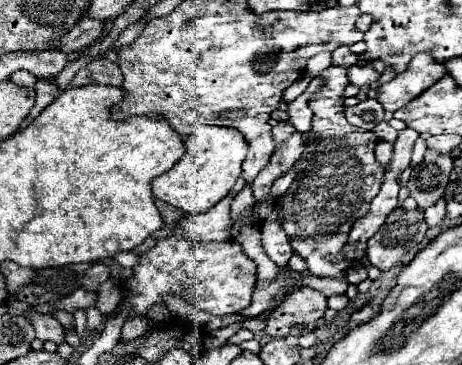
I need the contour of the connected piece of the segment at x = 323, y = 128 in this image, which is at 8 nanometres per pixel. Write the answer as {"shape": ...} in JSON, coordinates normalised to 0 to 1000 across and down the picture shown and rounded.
{"shape":[[[716,178],[690,211],[699,216],[695,244],[682,255],[682,266],[669,277],[669,293],[677,299],[677,337],[673,353],[652,364],[660,414],[639,441],[643,485],[634,490],[630,512],[617,534],[600,545],[604,556],[604,611],[617,627],[634,688],[660,710],[669,742],[690,759],[742,759],[755,715],[742,715],[742,671],[751,660],[751,638],[760,633],[760,616],[799,573],[799,556],[820,529],[833,458],[812,436],[812,397],[816,375],[807,359],[781,359],[777,348],[760,342],[747,326],[747,238],[755,233],[755,195],[751,184],[725,184]]]}

